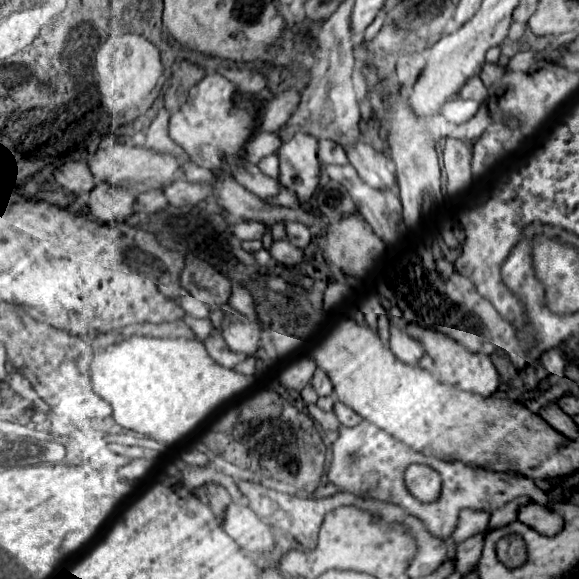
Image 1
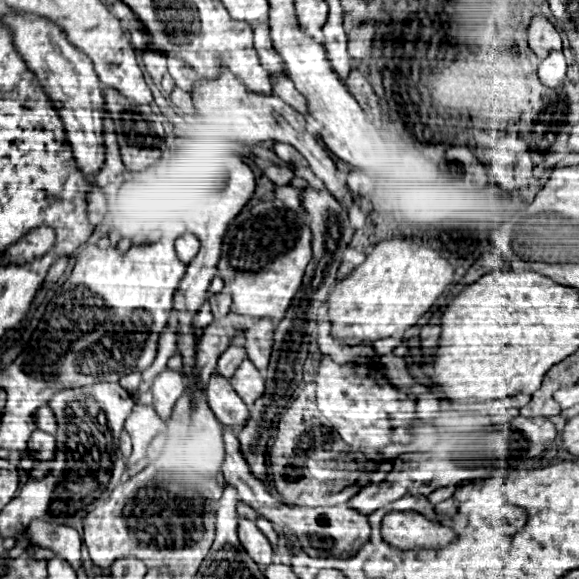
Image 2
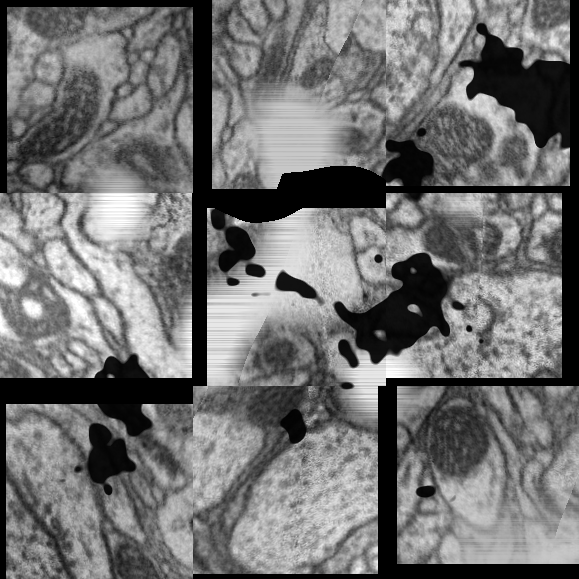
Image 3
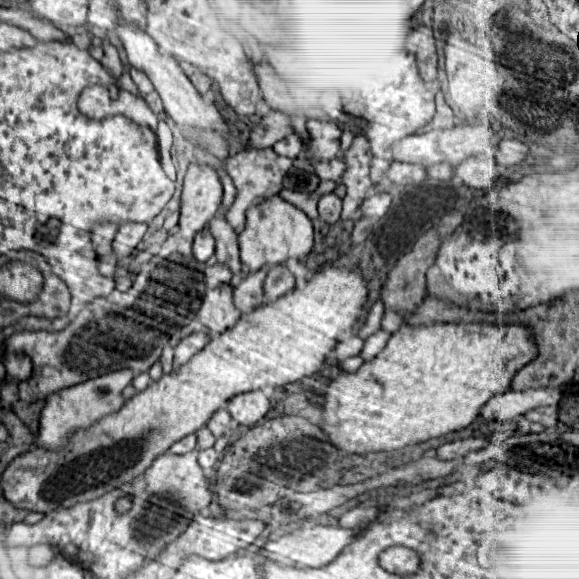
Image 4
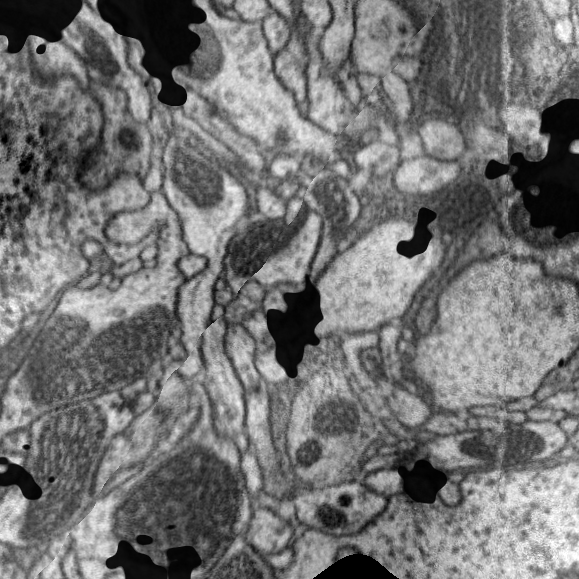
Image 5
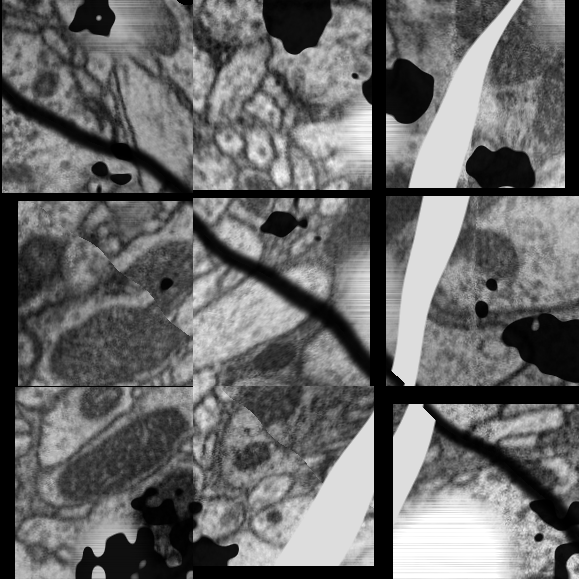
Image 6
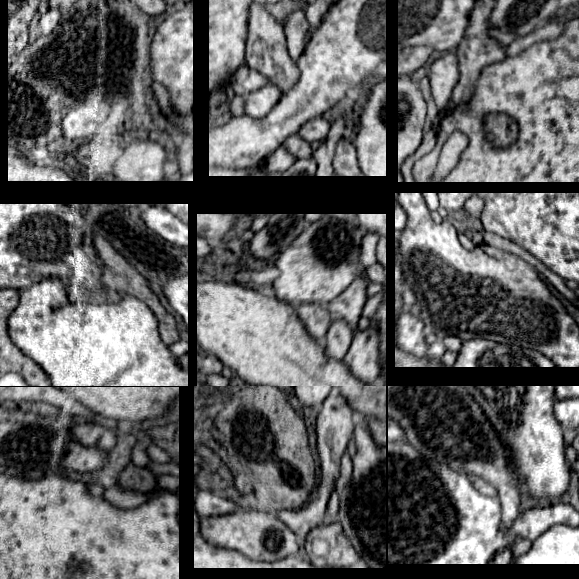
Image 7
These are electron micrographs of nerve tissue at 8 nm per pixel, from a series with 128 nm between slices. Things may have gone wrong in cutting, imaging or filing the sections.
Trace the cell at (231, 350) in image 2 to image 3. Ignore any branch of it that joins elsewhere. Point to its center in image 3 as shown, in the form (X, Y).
(238, 29)

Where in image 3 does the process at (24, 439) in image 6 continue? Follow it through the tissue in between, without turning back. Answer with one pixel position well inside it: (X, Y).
(39, 96)

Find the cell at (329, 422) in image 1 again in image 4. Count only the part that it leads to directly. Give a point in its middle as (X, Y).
(208, 459)

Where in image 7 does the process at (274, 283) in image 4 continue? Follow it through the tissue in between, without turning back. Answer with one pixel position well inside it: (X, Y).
(316, 322)

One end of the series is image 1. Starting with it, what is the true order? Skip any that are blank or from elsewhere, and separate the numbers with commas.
1, 4, 6, 7, 5, 2, 3

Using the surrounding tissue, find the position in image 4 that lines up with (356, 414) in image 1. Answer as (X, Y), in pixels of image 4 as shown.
(179, 440)

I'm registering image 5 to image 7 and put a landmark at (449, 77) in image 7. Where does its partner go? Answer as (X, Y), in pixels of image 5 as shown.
(139, 106)

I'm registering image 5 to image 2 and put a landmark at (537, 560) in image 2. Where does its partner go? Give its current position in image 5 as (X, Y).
(531, 556)

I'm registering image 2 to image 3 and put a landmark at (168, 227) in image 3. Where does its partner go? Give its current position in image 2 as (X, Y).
(359, 16)

